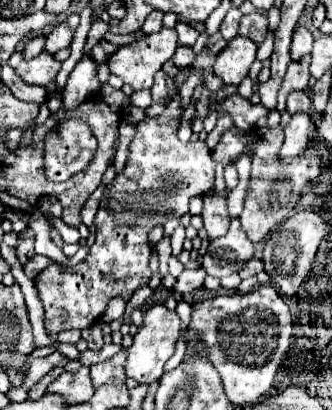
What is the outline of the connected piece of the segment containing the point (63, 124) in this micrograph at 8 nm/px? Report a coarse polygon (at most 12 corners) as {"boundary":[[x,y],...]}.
{"boundary":[[61,120],[43,138],[45,176],[63,182],[97,150],[85,120]]}

